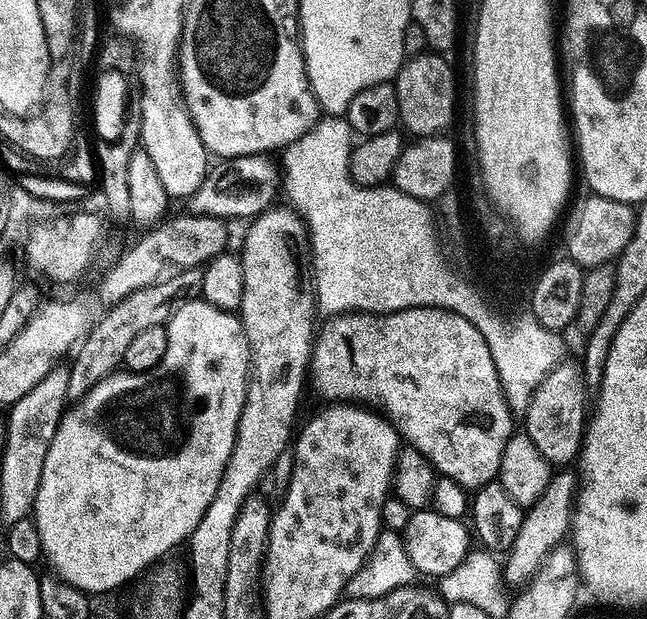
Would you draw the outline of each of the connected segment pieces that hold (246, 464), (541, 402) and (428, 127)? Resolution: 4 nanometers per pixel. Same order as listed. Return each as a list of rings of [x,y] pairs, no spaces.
[[[269,206],[259,213],[251,221],[252,224],[248,228],[248,233],[244,236],[244,249],[238,252],[240,257],[240,266],[242,268],[242,302],[238,309],[240,322],[244,326],[244,337],[248,340],[248,358],[250,361],[250,371],[248,374],[248,390],[244,394],[244,409],[240,411],[240,421],[236,427],[236,441],[232,447],[230,458],[224,467],[222,478],[218,482],[218,490],[214,494],[214,498],[210,502],[210,506],[206,506],[206,514],[202,514],[202,518],[198,522],[198,526],[192,532],[190,539],[187,541],[186,549],[192,555],[192,579],[190,576],[190,588],[194,592],[197,588],[224,588],[226,586],[226,570],[230,562],[230,534],[234,528],[236,521],[236,514],[240,509],[242,502],[253,493],[256,482],[259,480],[260,475],[267,473],[272,468],[274,463],[279,461],[285,454],[284,443],[291,441],[294,436],[294,428],[292,432],[292,423],[296,420],[296,407],[300,404],[300,391],[306,388],[306,377],[308,374],[308,362],[312,358],[312,341],[314,339],[314,324],[312,328],[312,304],[314,305],[314,296],[310,291],[309,285],[306,283],[306,272],[300,269],[300,255],[305,255],[306,249],[310,244],[310,237],[306,227],[306,221],[299,212],[293,210],[291,207],[276,208],[277,206]]]
[[[560,362],[549,371],[538,382],[532,397],[529,398],[528,408],[522,414],[524,420],[523,435],[530,438],[530,442],[534,442],[534,446],[538,446],[538,450],[549,464],[559,466],[566,464],[576,456],[575,440],[576,437],[571,433],[572,424],[580,419],[584,420],[586,416],[586,408],[584,412],[584,388],[586,389],[586,381],[582,375],[582,368],[579,363],[566,364]]]
[[[409,55],[394,77],[399,123],[405,124],[416,138],[443,133],[456,108],[456,80],[452,77],[451,66],[443,55],[427,55]]]

